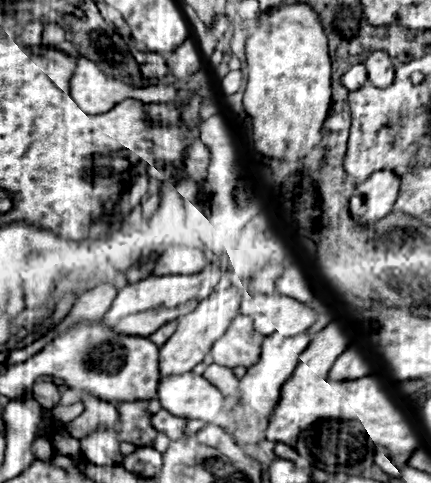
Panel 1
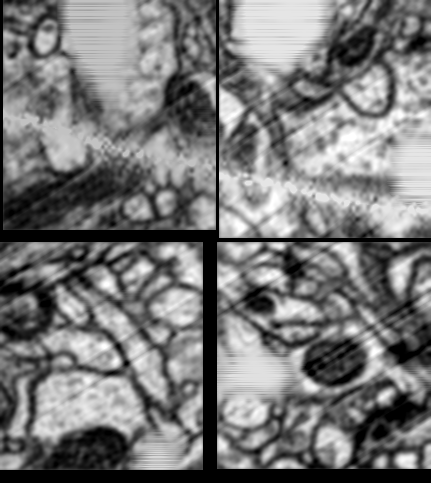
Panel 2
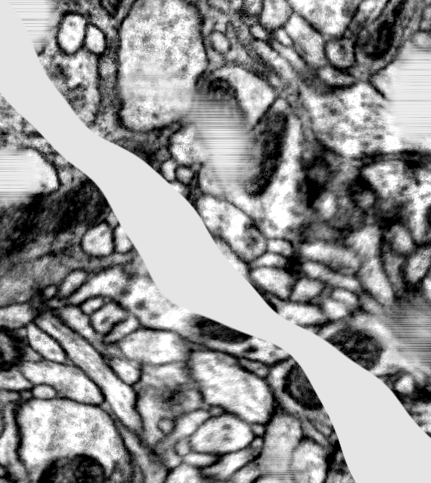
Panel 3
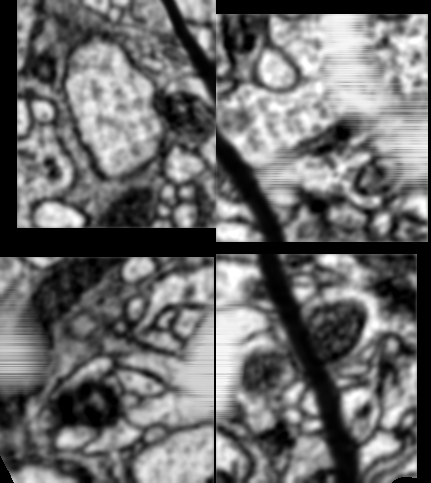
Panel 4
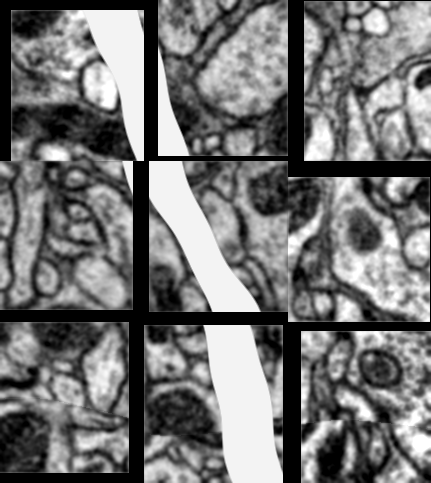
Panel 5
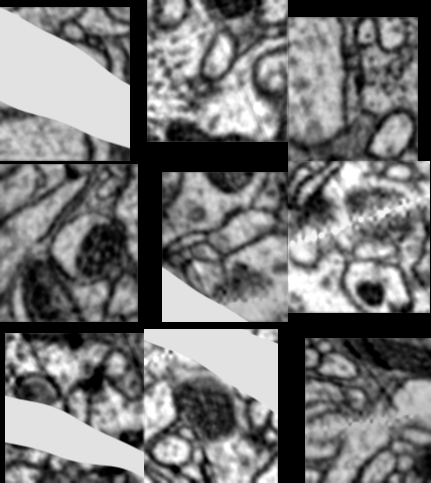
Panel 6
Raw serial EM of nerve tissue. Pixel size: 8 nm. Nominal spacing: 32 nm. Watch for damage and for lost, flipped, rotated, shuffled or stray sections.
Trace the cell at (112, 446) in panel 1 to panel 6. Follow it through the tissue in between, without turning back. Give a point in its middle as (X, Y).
(378, 287)

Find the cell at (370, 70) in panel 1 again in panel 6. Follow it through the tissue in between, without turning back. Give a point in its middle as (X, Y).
(390, 28)

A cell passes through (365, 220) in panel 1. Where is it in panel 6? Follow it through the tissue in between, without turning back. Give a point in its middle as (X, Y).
(394, 134)

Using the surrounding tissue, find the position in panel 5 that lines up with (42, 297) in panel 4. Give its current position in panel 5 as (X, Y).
(57, 112)

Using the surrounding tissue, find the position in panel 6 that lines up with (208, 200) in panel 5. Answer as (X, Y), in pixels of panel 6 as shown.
(269, 222)

